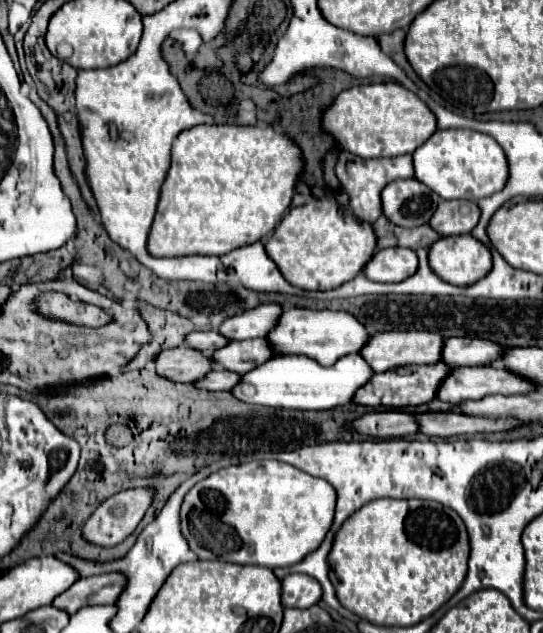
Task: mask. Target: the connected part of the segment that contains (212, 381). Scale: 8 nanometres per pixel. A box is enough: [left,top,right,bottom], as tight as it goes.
[194,365,240,391]

